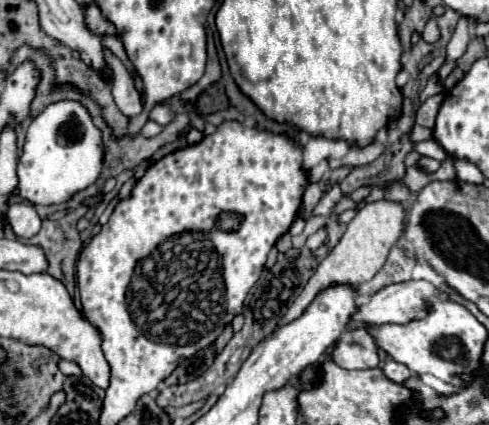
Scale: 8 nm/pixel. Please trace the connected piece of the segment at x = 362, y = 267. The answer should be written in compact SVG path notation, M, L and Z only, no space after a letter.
M375 201L365 205L355 217L353 221L347 225L345 235L341 237L341 241L331 249L331 253L319 263L319 267L315 269L313 277L307 281L303 293L293 301L293 305L289 307L289 311L279 319L277 327L291 323L293 319L301 317L305 307L309 307L309 303L325 289L329 287L329 283L349 283L351 287L357 287L363 281L369 281L385 263L391 247L397 243L397 239L401 237L401 227L403 227L403 207L395 201Z

